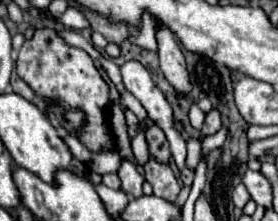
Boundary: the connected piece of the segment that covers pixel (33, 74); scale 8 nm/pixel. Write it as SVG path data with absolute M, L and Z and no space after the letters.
M39 28L35 30L31 40L25 40L25 44L19 50L17 58L17 74L21 80L25 80L35 94L59 100L65 106L81 108L87 114L87 124L79 132L79 140L93 152L101 150L113 150L115 148L115 136L109 126L109 92L107 84L99 76L91 56L75 46L69 46L55 28Z

